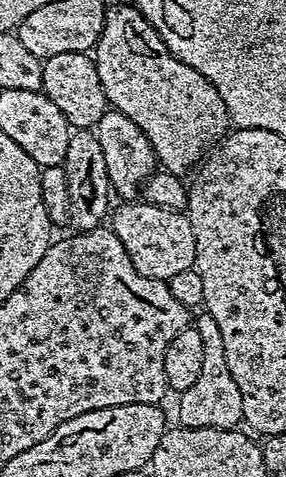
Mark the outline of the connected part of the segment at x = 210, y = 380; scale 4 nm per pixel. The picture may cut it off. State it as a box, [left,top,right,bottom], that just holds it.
[178,314,244,430]

